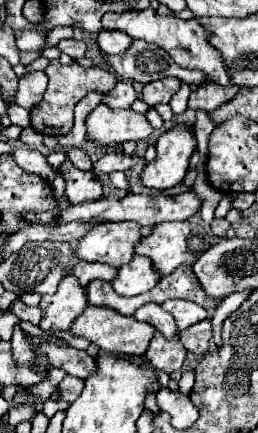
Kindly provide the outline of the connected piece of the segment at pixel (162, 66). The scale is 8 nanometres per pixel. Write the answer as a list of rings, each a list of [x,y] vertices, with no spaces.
[[[133,40],[131,48],[117,56],[105,56],[103,62],[115,72],[121,80],[129,82],[155,82],[161,78],[179,78],[185,84],[201,86],[207,76],[201,70],[181,68],[173,62],[173,58],[155,44],[143,44],[143,40]]]

